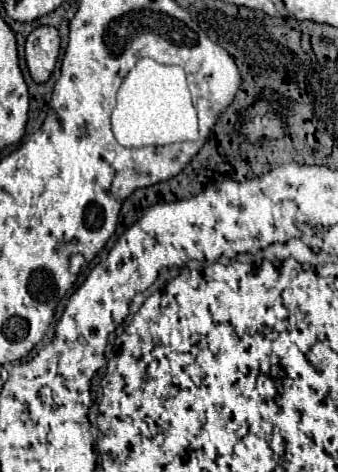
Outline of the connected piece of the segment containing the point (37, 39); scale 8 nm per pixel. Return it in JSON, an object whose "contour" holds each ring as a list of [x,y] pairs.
{"contour":[[[55,27],[35,29],[25,43],[25,61],[35,83],[45,83],[59,57],[59,33]]]}

